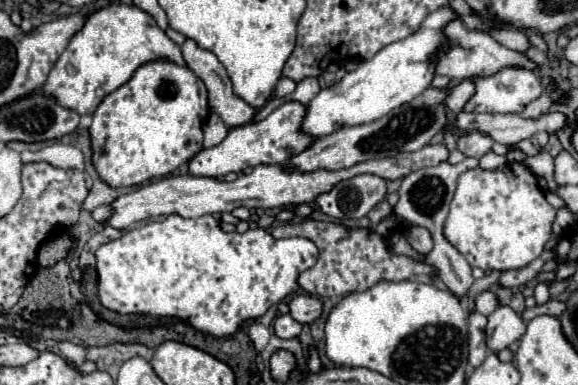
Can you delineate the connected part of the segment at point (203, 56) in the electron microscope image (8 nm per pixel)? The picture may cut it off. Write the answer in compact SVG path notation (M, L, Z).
M191 38L183 42L181 52L187 66L205 82L211 110L217 112L227 126L243 126L253 120L255 108L233 94L231 80L213 52L199 48Z

